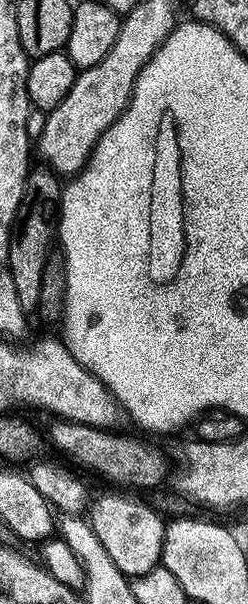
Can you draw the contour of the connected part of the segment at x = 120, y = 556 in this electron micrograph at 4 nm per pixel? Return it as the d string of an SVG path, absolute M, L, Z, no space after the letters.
M113 492L92 501L87 514L88 521L121 573L130 578L144 576L160 563L166 521L149 505L136 500L133 497L136 495Z

